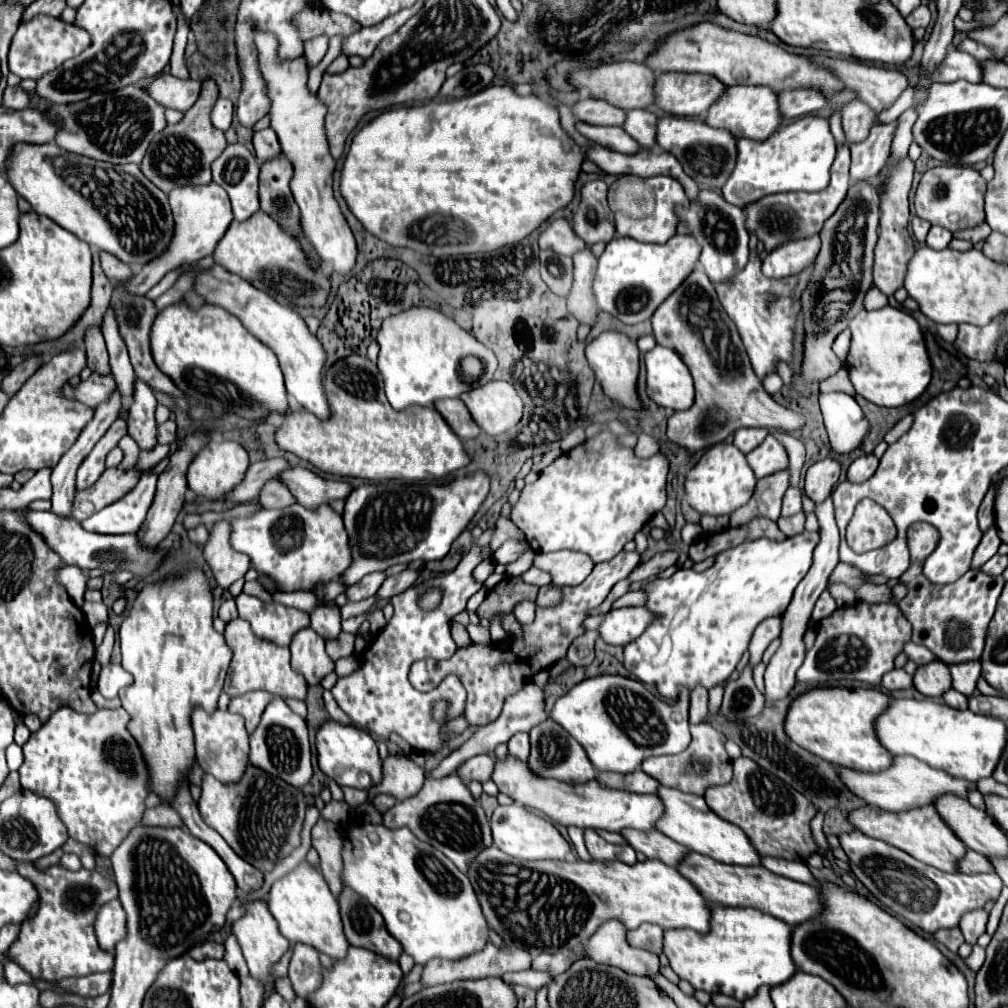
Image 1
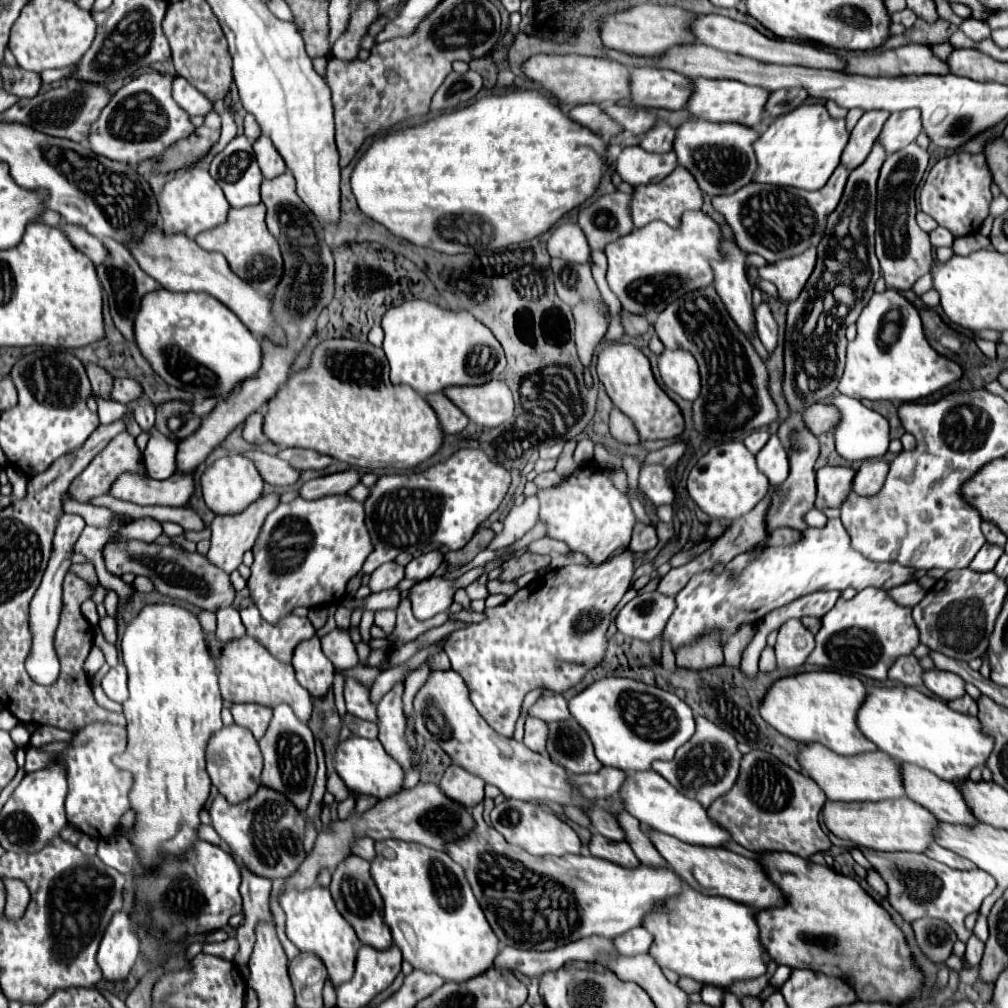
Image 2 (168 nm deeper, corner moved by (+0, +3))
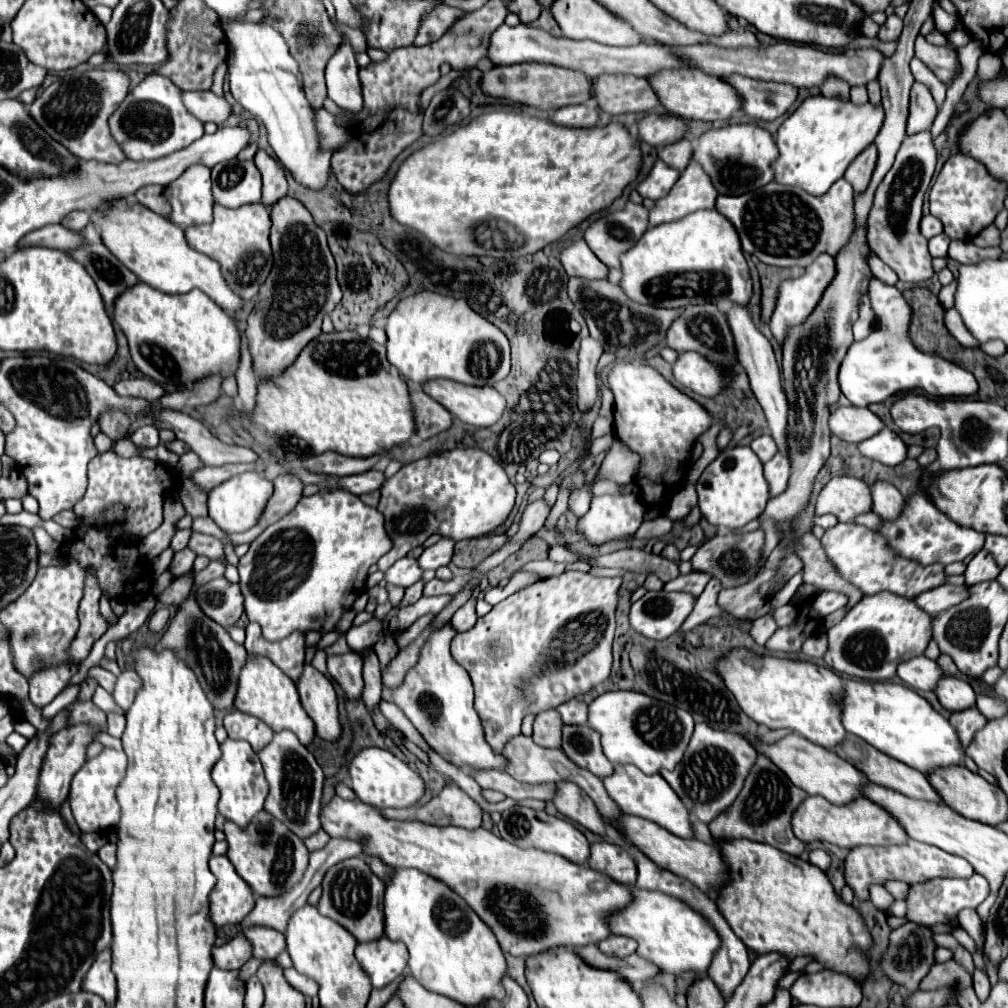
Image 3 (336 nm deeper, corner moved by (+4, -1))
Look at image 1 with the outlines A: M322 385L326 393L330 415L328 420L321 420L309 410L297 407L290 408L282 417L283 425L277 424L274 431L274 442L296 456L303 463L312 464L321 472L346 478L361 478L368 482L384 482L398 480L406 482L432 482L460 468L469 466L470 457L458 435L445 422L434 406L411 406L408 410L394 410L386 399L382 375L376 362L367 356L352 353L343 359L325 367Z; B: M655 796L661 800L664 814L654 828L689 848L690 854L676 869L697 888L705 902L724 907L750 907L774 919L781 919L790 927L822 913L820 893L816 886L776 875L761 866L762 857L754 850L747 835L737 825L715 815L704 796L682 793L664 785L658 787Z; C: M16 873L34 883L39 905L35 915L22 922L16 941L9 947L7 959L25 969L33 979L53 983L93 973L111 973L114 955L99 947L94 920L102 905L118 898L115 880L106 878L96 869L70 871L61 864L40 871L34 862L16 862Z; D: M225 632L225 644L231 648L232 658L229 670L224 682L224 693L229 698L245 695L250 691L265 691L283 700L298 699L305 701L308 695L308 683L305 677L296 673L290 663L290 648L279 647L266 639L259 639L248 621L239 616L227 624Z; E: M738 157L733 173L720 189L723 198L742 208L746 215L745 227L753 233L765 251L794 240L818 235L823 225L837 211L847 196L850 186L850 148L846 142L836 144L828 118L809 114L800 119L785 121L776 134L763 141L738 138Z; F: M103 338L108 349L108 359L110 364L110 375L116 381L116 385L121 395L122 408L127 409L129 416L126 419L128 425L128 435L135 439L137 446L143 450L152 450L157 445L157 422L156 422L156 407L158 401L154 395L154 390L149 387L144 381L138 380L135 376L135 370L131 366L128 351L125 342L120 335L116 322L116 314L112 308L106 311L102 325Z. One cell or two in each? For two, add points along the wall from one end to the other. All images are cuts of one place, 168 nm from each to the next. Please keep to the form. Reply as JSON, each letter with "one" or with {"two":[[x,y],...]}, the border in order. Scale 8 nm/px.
{"A":"one","B":{"two":[[689,851],[700,852],[717,861],[733,865],[759,864]]},"C":"one","D":"one","E":{"two":[[837,145],[826,187],[813,192],[785,191],[764,194],[742,208]]},"F":{"two":[[138,380],[133,385],[132,400],[127,409]]}}

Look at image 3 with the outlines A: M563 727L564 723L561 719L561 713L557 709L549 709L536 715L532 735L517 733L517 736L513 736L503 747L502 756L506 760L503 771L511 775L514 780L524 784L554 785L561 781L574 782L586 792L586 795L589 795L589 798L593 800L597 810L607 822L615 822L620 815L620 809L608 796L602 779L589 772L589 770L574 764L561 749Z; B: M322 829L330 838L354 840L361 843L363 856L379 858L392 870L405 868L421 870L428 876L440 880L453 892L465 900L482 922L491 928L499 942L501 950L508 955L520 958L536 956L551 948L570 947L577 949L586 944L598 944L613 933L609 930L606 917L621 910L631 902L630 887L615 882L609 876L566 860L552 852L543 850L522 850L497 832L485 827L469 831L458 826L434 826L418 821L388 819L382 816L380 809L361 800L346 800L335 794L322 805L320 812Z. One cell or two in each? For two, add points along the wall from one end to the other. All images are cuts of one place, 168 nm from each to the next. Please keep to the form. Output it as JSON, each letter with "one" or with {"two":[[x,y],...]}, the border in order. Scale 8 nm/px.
{"A":{"two":[[532,735],[532,738],[537,743],[545,747],[560,749]]},"B":"one"}

